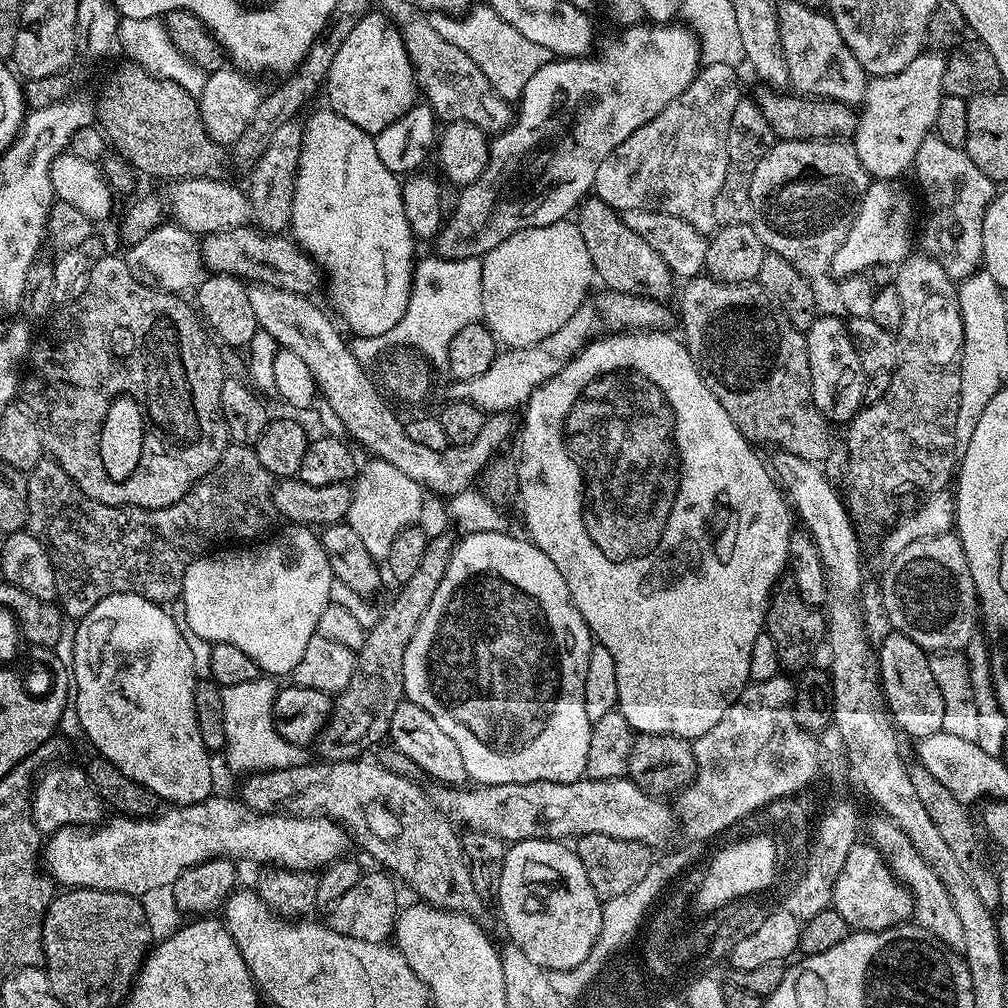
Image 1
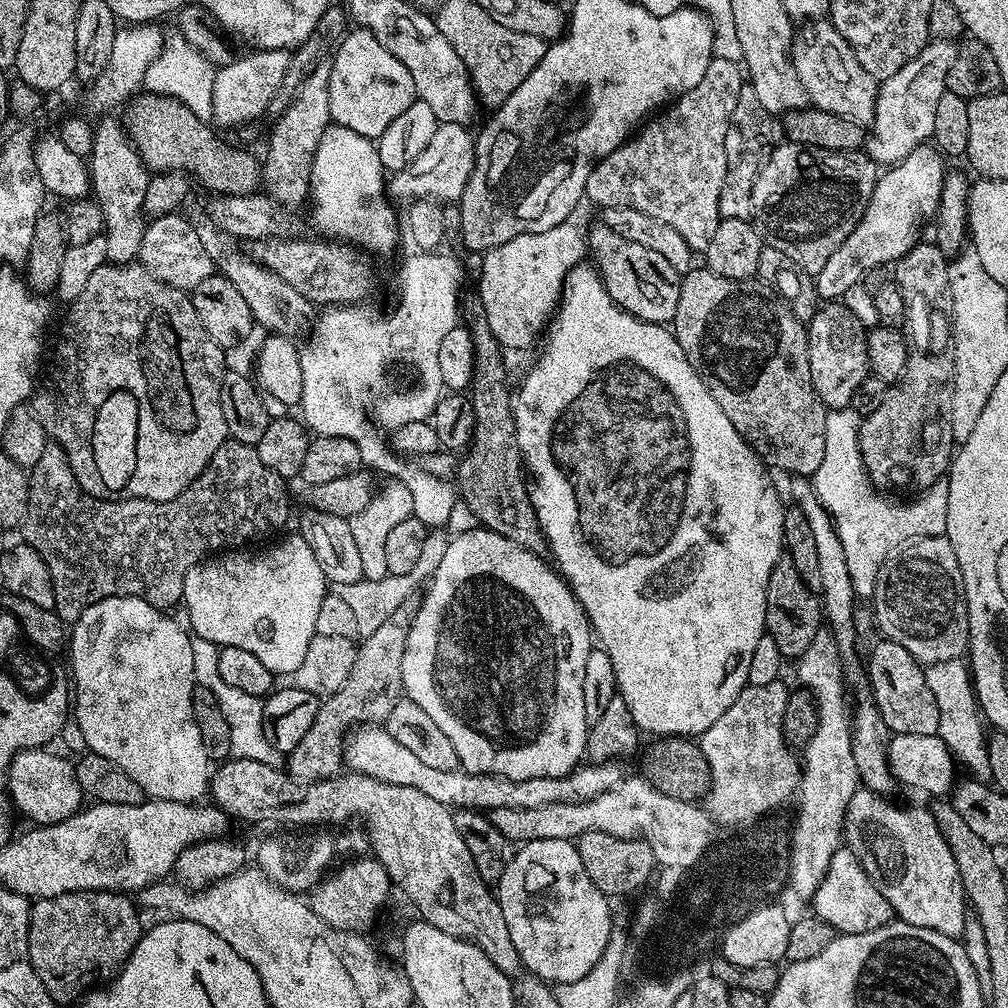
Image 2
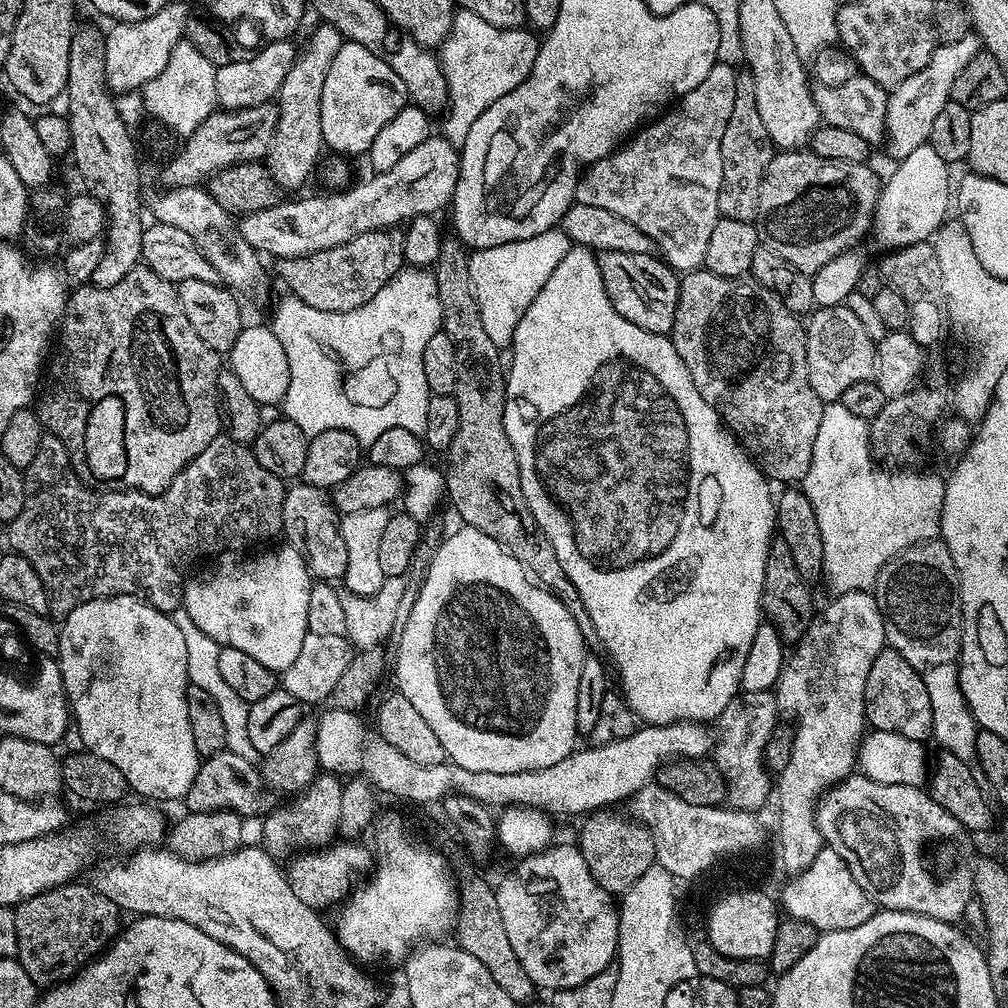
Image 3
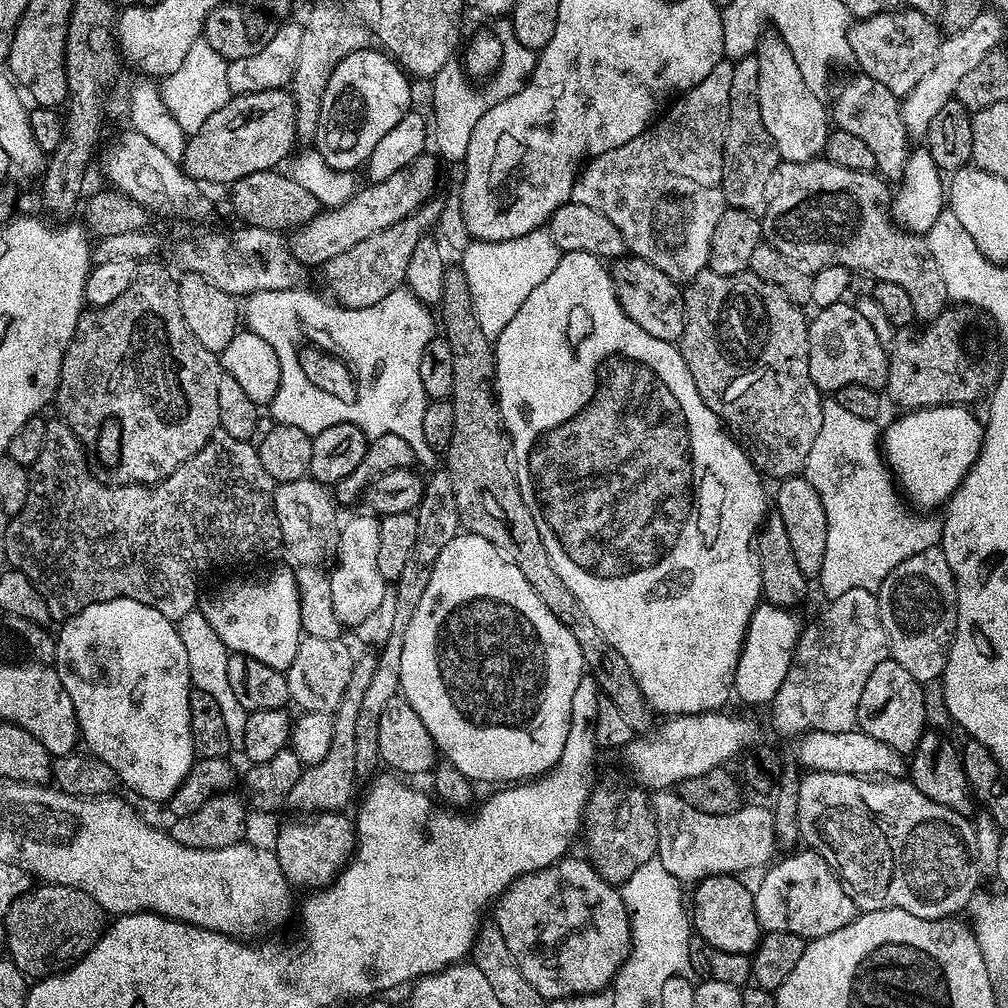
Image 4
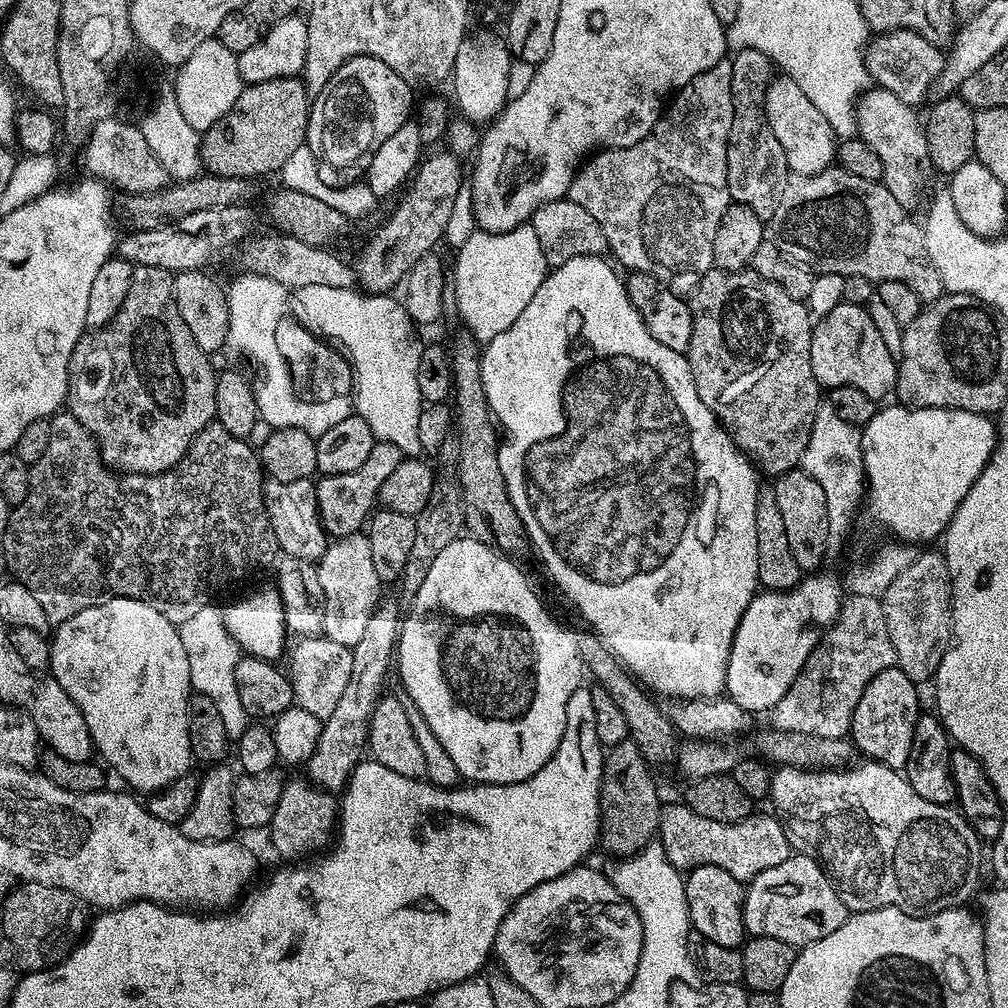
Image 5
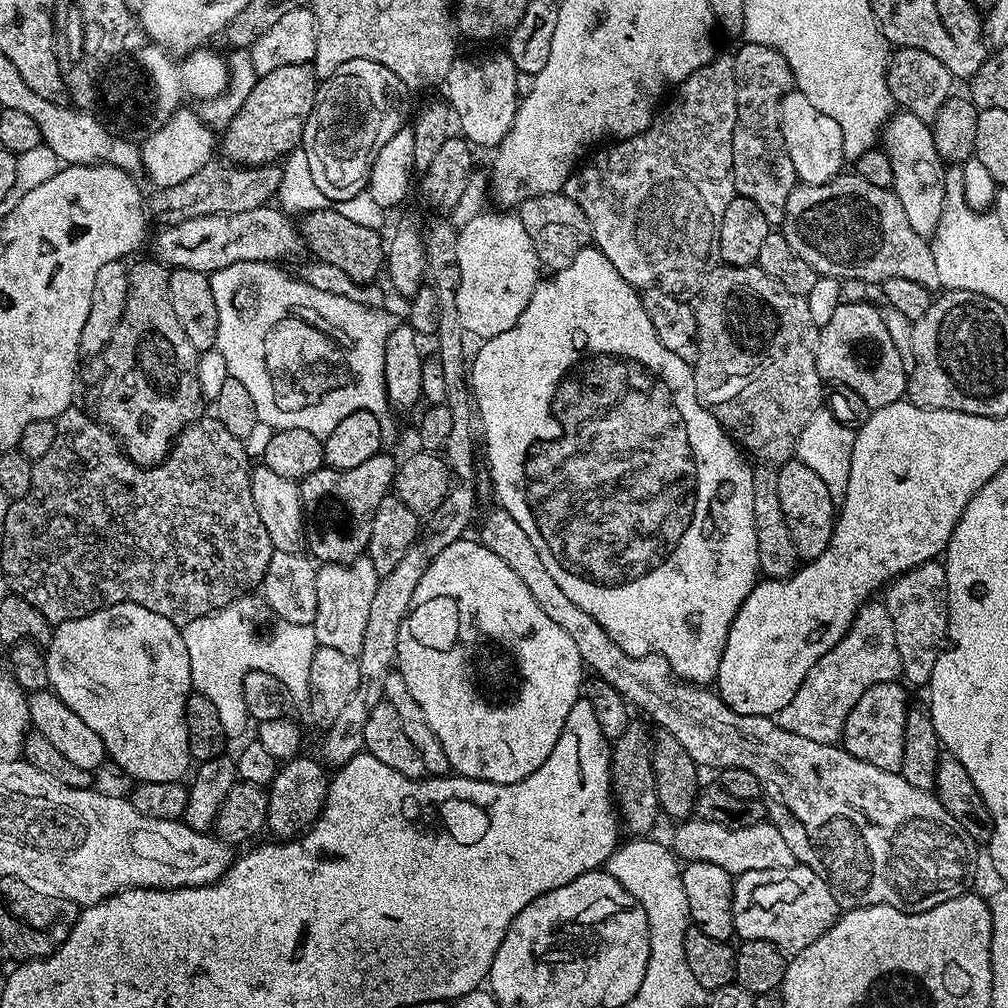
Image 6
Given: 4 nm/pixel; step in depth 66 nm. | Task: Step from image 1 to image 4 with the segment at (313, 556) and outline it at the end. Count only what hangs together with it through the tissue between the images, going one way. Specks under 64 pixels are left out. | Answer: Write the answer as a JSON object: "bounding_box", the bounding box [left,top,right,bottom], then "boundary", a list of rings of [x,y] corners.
{"bounding_box":[202,567,302,673],"boundary":[[[291,567],[280,568],[257,584],[240,584],[237,588],[228,588],[221,594],[220,600],[212,600],[208,605],[203,605],[202,611],[210,626],[214,626],[214,634],[222,638],[229,653],[241,652],[250,658],[258,658],[258,662],[266,662],[266,666],[274,666],[278,671],[287,673],[288,667],[294,662],[294,654],[298,654],[302,639],[300,591],[296,585],[296,573]]]}

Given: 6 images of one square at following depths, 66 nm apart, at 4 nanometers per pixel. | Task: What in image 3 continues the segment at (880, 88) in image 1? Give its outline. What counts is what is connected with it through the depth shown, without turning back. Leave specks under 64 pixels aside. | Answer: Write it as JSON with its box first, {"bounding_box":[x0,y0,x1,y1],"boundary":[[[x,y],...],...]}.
{"bounding_box":[886,34,982,161],"boundary":[[[969,34],[957,40],[945,40],[937,43],[936,49],[926,66],[922,66],[916,74],[903,80],[896,88],[888,92],[886,106],[886,149],[893,156],[893,161],[906,158],[918,146],[928,143],[930,130],[934,130],[934,122],[942,106],[946,106],[950,99],[950,86],[954,86],[954,78],[974,58],[974,54],[982,51],[979,36]]]}

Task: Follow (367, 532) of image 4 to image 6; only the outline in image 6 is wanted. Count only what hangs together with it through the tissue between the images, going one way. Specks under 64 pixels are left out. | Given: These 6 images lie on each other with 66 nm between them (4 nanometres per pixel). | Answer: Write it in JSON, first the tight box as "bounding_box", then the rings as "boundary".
{"bounding_box":[312,558,381,658],"boundary":[[[353,558],[335,564],[321,563],[316,570],[318,612],[312,623],[315,643],[322,648],[338,650],[356,658],[362,650],[362,638],[369,617],[370,602],[378,589],[381,577],[374,570],[374,562],[367,558]]]}

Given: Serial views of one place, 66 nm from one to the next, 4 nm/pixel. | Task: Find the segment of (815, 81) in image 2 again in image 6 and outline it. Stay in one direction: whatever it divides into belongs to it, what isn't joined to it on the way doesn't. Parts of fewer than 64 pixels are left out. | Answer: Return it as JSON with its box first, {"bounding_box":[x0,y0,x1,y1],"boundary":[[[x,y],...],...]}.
{"bounding_box":[882,111,946,236],"boundary":[[[897,111],[882,129],[882,151],[890,158],[890,167],[894,169],[891,189],[898,202],[902,202],[910,226],[920,236],[935,236],[938,218],[942,218],[942,201],[946,198],[946,165],[938,154],[938,146],[934,146],[931,123],[918,118],[918,114]]]}

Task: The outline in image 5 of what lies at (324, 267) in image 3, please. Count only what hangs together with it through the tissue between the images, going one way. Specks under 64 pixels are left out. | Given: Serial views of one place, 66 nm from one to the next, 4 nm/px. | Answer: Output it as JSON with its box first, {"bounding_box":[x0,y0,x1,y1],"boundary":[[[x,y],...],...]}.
{"bounding_box":[354,150,466,294],"boundary":[[[449,150],[436,152],[433,156],[425,155],[421,159],[406,191],[403,193],[404,201],[400,208],[396,209],[392,217],[381,226],[376,232],[376,237],[368,244],[368,249],[360,256],[360,261],[355,261],[354,269],[359,287],[368,294],[388,294],[393,291],[392,287],[399,285],[408,275],[408,271],[423,256],[433,251],[432,247],[444,236],[452,215],[456,212],[456,199],[460,196],[460,187],[465,187],[466,172],[460,169],[461,157]]]}

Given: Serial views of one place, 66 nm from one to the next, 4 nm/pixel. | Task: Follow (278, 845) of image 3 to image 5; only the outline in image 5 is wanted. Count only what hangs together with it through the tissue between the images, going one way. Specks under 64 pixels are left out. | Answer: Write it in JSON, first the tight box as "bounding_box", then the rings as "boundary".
{"bounding_box":[306,598,400,794],"boundary":[[[390,598],[381,599],[370,620],[366,622],[365,633],[352,649],[353,669],[345,692],[337,707],[321,725],[318,746],[306,762],[307,777],[319,787],[336,794],[343,791],[354,769],[363,759],[367,749],[369,718],[373,706],[379,700],[388,668],[393,667],[394,657],[399,641],[400,615],[398,606]]]}

